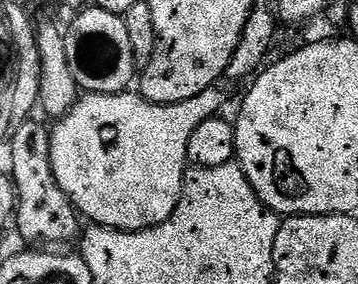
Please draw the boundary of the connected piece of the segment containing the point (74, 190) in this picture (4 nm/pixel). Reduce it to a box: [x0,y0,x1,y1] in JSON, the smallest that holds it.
[51,88,223,230]

